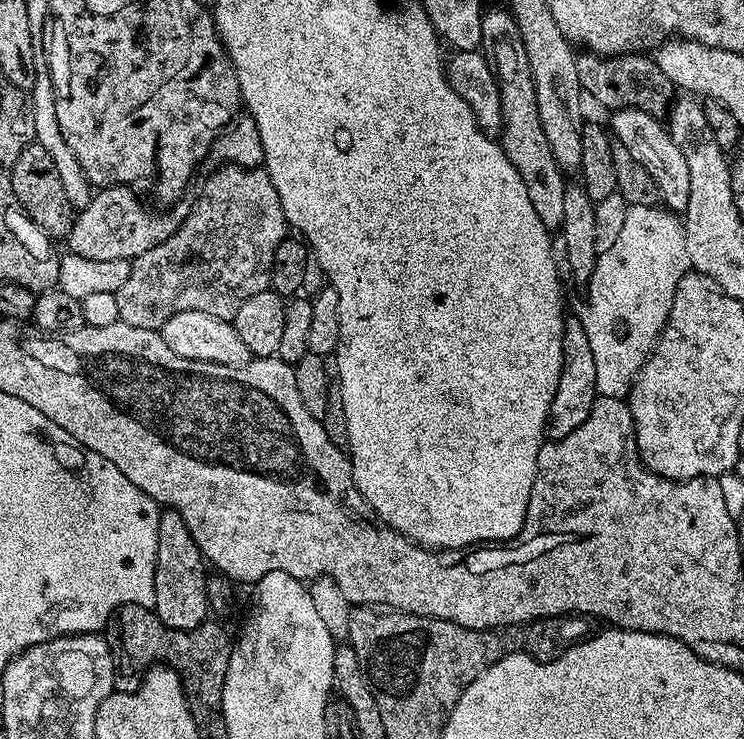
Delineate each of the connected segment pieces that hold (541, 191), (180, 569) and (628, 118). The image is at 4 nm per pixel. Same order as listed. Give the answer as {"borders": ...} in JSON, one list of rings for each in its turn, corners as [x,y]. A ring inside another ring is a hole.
{"borders":[[[[500,6],[490,9],[489,12],[487,9],[481,15],[480,25],[480,48],[496,74],[502,98],[504,127],[500,129],[498,143],[518,170],[522,182],[526,182],[526,194],[530,194],[530,202],[538,214],[538,219],[542,221],[542,226],[550,230],[559,229],[565,206],[565,173],[557,166],[552,151],[548,149],[546,134],[538,118],[538,94],[534,90],[534,78],[528,69],[526,46],[522,46],[516,19],[507,7]]],[[[161,511],[156,527],[156,569],[154,570],[154,602],[156,617],[174,630],[190,631],[209,619],[208,578],[206,561],[194,542],[194,534],[186,530],[182,514]]],[[[617,108],[611,113],[611,116],[611,135],[620,140],[622,146],[626,146],[626,150],[630,150],[634,162],[642,165],[646,174],[650,174],[650,178],[654,178],[660,191],[663,207],[667,208],[669,212],[684,213],[690,202],[690,168],[686,166],[686,154],[682,154],[678,142],[674,142],[667,127],[646,110],[637,108]]]]}

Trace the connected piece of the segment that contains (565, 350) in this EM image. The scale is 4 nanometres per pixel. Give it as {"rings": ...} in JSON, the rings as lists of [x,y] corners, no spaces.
{"rings":[[[572,314],[564,321],[562,330],[562,374],[558,378],[558,390],[554,390],[554,402],[550,402],[548,421],[544,425],[544,434],[549,441],[566,438],[566,434],[574,434],[582,422],[590,414],[598,395],[594,370],[594,354],[590,351],[590,338],[586,338],[586,330],[582,330],[579,315]]]}

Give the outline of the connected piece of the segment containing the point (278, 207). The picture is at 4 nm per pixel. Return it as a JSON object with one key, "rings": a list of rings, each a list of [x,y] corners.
{"rings":[[[233,169],[221,172],[208,184],[192,219],[175,229],[161,244],[131,261],[132,269],[126,282],[115,292],[119,323],[138,326],[142,330],[159,330],[171,316],[188,310],[202,310],[202,314],[232,320],[238,314],[238,306],[242,306],[246,298],[269,291],[274,250],[278,250],[289,232],[278,190],[272,192],[264,176],[259,173],[238,173]]]}

